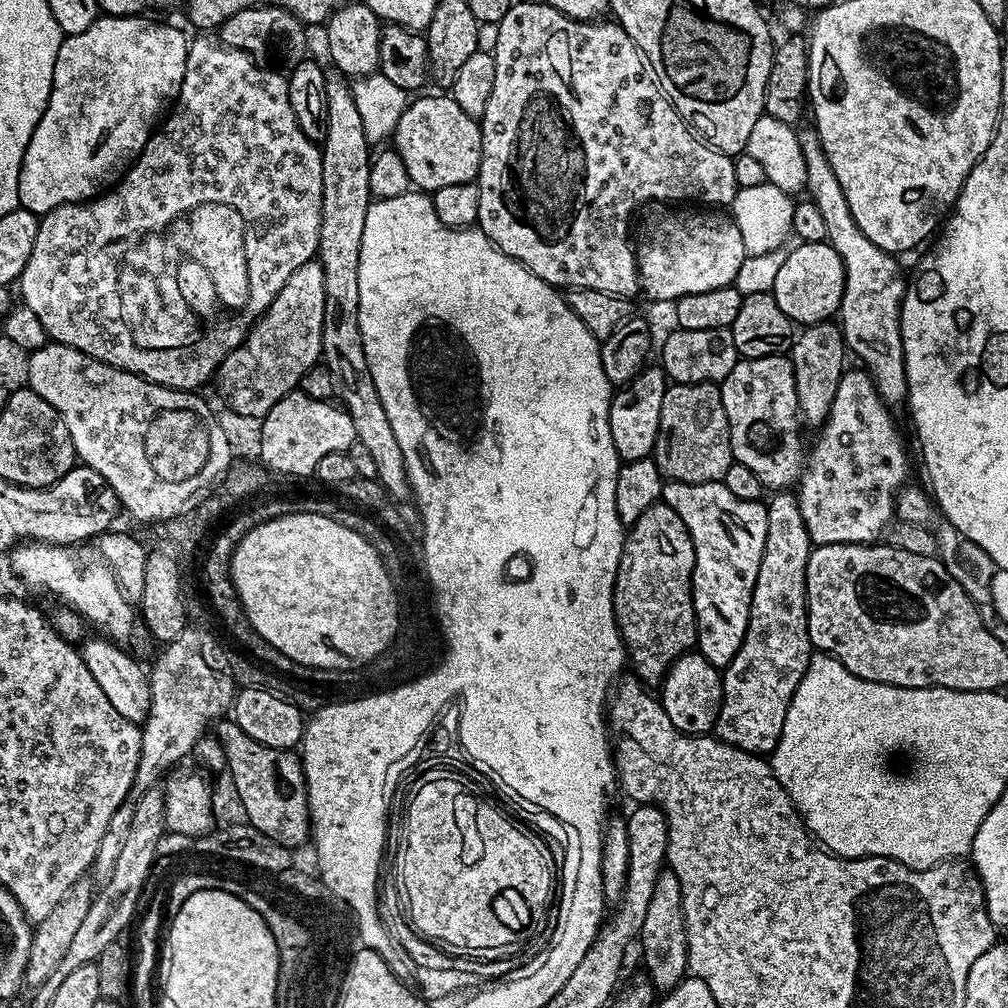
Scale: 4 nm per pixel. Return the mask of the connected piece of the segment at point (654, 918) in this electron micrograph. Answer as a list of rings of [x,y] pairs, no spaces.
[[[671,870],[660,872],[658,882],[654,882],[654,895],[650,898],[650,906],[646,906],[646,918],[642,921],[642,930],[638,937],[639,944],[644,951],[648,984],[660,994],[671,992],[680,985],[688,972],[688,943],[684,934],[682,886],[678,886],[678,878]]]

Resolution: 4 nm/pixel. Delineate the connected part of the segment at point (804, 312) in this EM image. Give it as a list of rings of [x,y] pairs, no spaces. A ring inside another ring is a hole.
[[[825,242],[822,244],[795,245],[796,249],[788,252],[786,262],[778,270],[778,279],[772,287],[772,297],[778,302],[782,314],[792,320],[793,325],[807,326],[831,321],[840,311],[844,293],[844,267],[838,250]]]

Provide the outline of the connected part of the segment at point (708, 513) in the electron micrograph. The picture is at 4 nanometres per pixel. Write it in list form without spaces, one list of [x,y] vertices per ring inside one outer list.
[[[669,480],[664,485],[663,503],[672,507],[686,522],[686,530],[694,542],[694,570],[692,571],[692,601],[696,615],[696,648],[715,668],[727,668],[728,663],[738,654],[746,626],[750,618],[750,602],[754,594],[754,582],[758,578],[758,566],[762,562],[762,550],[766,546],[768,505],[760,500],[734,498],[723,482],[687,484]]]

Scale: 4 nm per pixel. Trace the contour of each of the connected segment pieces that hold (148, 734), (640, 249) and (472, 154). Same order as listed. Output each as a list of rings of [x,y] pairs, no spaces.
[[[186,626],[178,638],[159,650],[160,657],[150,668],[148,678],[152,705],[140,733],[138,770],[131,791],[136,798],[157,787],[156,775],[159,772],[166,771],[171,764],[191,753],[198,738],[231,709],[238,691],[233,665],[228,665],[223,646],[206,629]]]
[[[660,210],[648,224],[636,248],[640,292],[652,300],[675,302],[686,294],[727,288],[742,266],[745,250],[735,220],[724,210]]]
[[[451,94],[422,95],[407,105],[390,137],[391,143],[396,143],[394,151],[402,158],[402,166],[406,166],[409,181],[428,194],[442,190],[442,186],[473,183],[480,175],[482,162],[479,119],[466,114]]]

